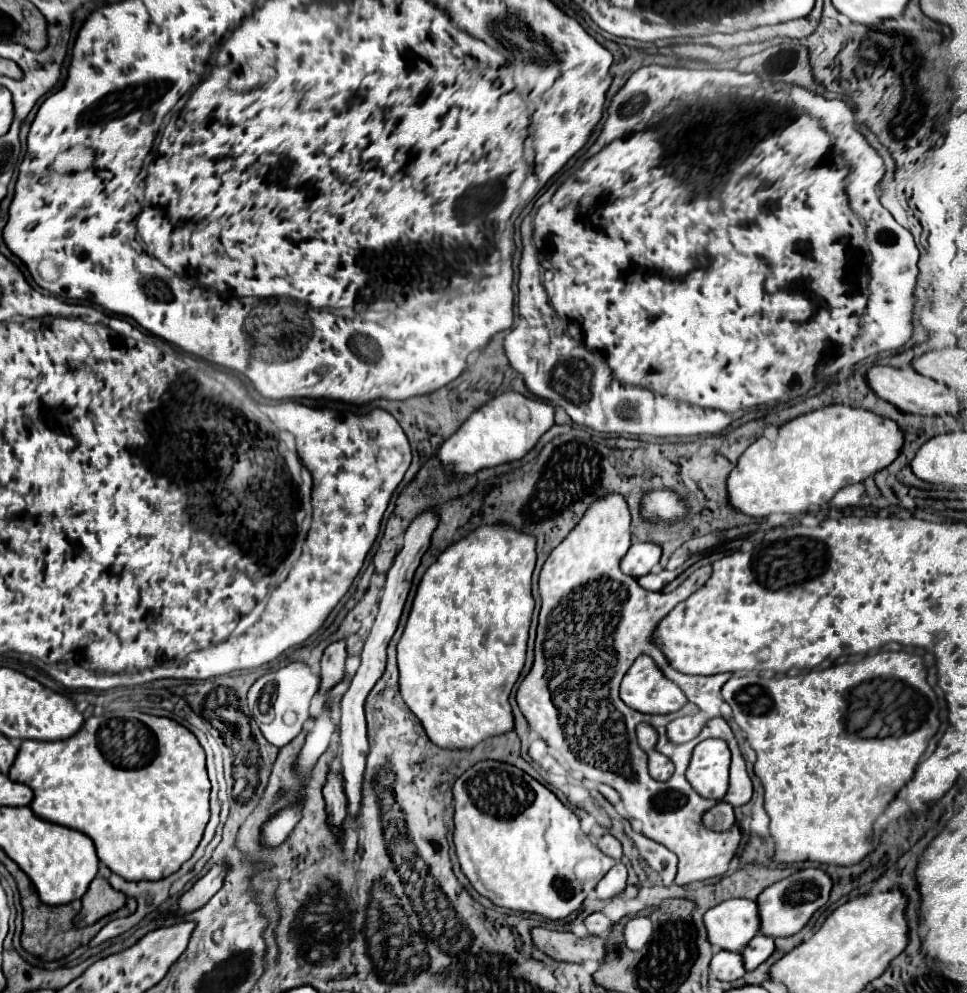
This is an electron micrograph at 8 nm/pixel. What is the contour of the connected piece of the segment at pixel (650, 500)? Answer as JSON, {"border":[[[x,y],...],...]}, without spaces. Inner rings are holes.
{"border":[[[652,491],[648,495],[644,495],[644,503],[642,503],[642,515],[646,519],[658,521],[678,521],[682,519],[686,513],[686,505],[680,499],[678,493],[670,493],[670,491]]]}

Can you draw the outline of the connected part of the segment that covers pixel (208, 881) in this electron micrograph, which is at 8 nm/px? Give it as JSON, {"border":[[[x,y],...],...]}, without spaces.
{"border":[[[224,861],[214,865],[200,881],[196,881],[196,885],[190,891],[186,891],[182,895],[178,911],[188,913],[188,911],[194,911],[194,909],[202,907],[216,891],[220,891],[220,887],[224,885],[226,873],[228,873],[228,865]]]}

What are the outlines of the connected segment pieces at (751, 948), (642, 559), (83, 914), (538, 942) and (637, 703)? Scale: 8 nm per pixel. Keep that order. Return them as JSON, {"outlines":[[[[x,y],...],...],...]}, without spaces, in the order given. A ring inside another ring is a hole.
{"outlines":[[[[756,935],[756,939],[752,939],[752,943],[748,943],[748,947],[744,947],[744,951],[742,951],[746,971],[752,971],[760,963],[764,963],[772,955],[774,949],[776,949],[774,939],[766,937],[766,935]]],[[[636,543],[630,551],[622,557],[620,569],[630,577],[642,577],[650,573],[650,569],[660,561],[662,549],[656,543]]],[[[96,877],[86,895],[82,897],[82,909],[80,913],[76,915],[74,923],[78,927],[86,927],[86,925],[92,925],[96,923],[98,919],[102,919],[104,915],[110,915],[114,911],[118,911],[120,907],[126,905],[126,895],[112,889],[110,883],[102,877]],[[120,899],[120,901],[118,901]]],[[[544,927],[532,929],[532,941],[534,945],[550,955],[556,961],[568,961],[568,963],[582,963],[582,961],[604,961],[606,957],[606,945],[608,941],[602,937],[576,937],[574,933],[562,933],[562,931],[548,931]]],[[[640,655],[622,679],[622,701],[640,713],[674,713],[686,705],[686,695],[664,677],[650,655]]]]}

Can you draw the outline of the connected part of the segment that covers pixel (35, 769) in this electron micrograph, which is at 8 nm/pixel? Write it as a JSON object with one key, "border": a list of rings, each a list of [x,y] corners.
{"border":[[[108,711],[102,717],[92,715],[84,721],[82,729],[76,735],[72,735],[64,741],[32,741],[32,739],[24,741],[16,755],[14,765],[10,767],[10,779],[28,785],[34,791],[30,809],[40,819],[46,819],[50,823],[58,823],[64,827],[72,827],[72,829],[88,835],[96,845],[100,861],[108,869],[112,869],[112,873],[120,875],[126,881],[160,881],[160,879],[166,879],[172,873],[176,873],[182,867],[182,863],[186,863],[194,855],[194,851],[204,835],[204,827],[210,821],[210,803],[208,803],[210,781],[206,775],[206,755],[204,755],[202,745],[198,743],[198,739],[194,737],[192,731],[188,731],[184,725],[176,723],[174,719],[144,715],[140,711]]]}

